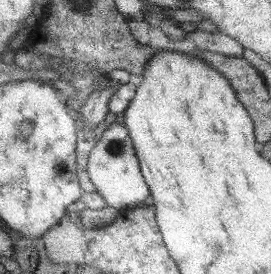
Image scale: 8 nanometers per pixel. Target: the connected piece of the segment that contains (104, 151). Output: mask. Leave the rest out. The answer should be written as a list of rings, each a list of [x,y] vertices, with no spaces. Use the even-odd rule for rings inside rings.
[[[113,122],[91,151],[89,157],[89,174],[100,192],[113,208],[120,211],[124,208],[136,208],[148,195],[152,195],[147,179],[144,177],[139,155],[134,140],[125,123]]]

